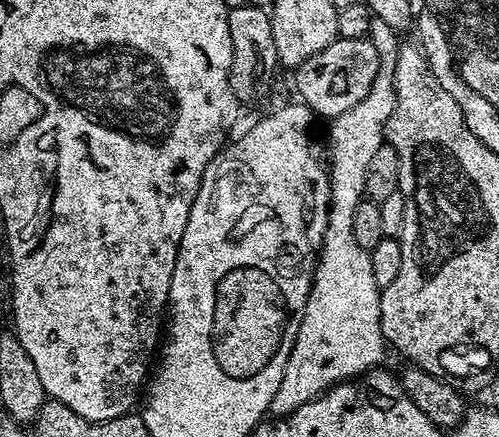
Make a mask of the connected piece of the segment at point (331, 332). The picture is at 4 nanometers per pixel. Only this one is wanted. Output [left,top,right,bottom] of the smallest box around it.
[270,17,401,415]

